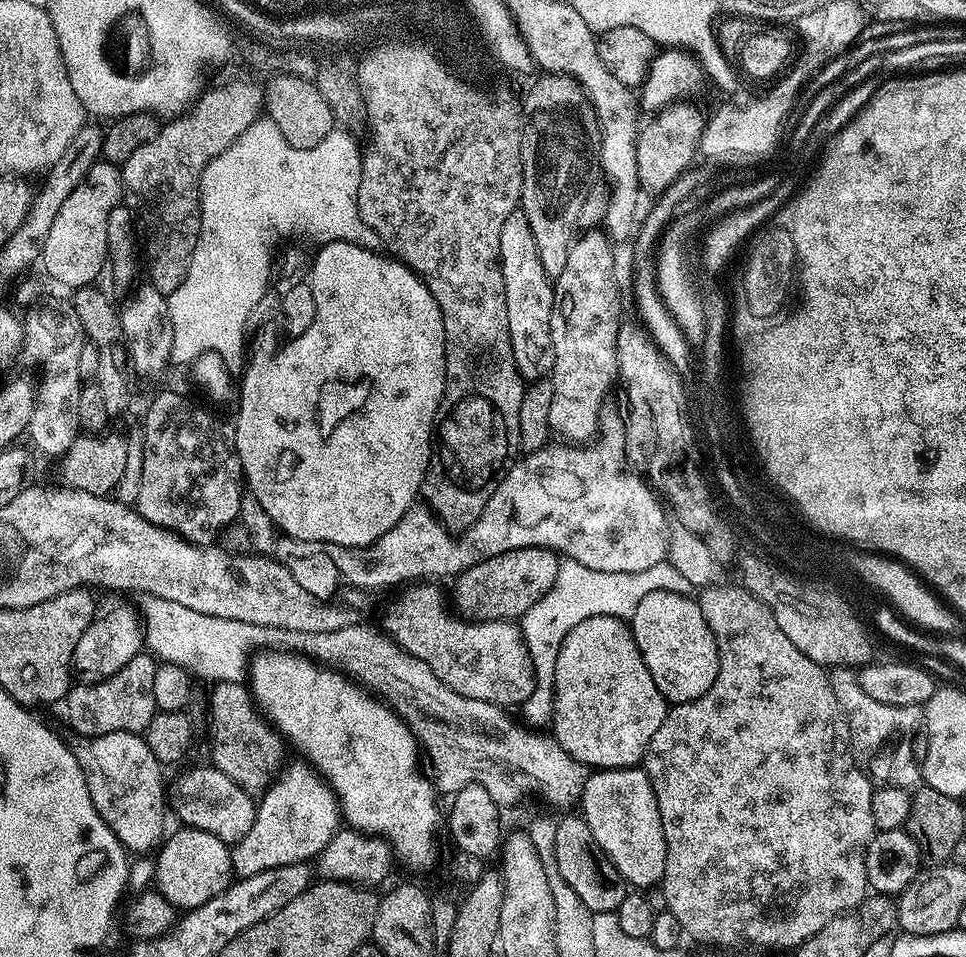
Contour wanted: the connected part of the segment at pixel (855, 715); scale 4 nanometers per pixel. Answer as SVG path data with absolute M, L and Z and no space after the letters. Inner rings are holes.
M850 668L831 669L830 679L834 698L838 698L838 706L842 706L844 716L848 719L852 751L866 765L869 777L881 785L893 784L899 788L915 789L921 783L922 768L917 757L916 760L912 757L912 735L916 731L919 733L922 728L921 706L883 705L882 702L874 702L862 690L857 673Z

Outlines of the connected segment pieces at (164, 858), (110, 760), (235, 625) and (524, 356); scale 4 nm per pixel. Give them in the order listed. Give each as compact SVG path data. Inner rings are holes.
M187 826L177 829L172 837L169 835L159 845L155 853L154 888L164 895L166 902L170 902L173 908L191 910L210 902L210 898L222 894L233 883L232 853L229 845L214 838L214 834L206 834L206 830Z
M111 732L101 736L72 734L69 737L66 743L72 749L74 758L78 758L78 766L84 771L94 810L98 810L106 826L110 826L120 845L129 853L151 853L165 835L165 769L158 762L158 758L154 758L143 735L134 732Z
M151 597L150 603L152 605L148 608L148 616L146 612L147 651L165 664L177 664L189 671L196 671L198 674L200 672L208 682L243 681L246 676L246 661L254 650L269 645L266 643L274 637L270 628L200 614L160 597Z
M521 210L512 212L502 226L500 265L502 282L506 286L506 319L510 321L514 362L525 381L543 380L554 366L554 342L550 330L554 284L546 270L542 270L542 258L538 258L538 242L534 242L534 230Z

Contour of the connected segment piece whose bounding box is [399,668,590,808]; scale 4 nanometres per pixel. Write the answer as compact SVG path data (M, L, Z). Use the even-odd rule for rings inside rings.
M431 668L424 672L424 692L428 692L428 680L432 680L432 692L440 692L440 700L428 704L424 728L408 712L399 714L421 742L427 759L429 756L436 774L434 782L441 793L455 794L469 784L481 785L497 807L504 808L518 803L528 785L532 790L538 789L554 806L575 805L579 801L590 769L566 754L554 736L518 724L500 705L466 698L450 690ZM444 692L456 696L456 700L464 700L464 704L444 704Z

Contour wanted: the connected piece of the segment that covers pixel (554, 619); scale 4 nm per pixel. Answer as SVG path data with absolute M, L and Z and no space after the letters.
M567 558L561 559L558 566L558 578L554 578L554 586L526 610L518 623L526 650L530 650L530 658L536 675L536 688L530 698L522 705L523 719L529 725L540 726L552 714L552 683L554 682L554 666L556 655L570 630L578 626L586 618L595 616L618 616L630 618L634 610L638 610L638 602L646 598L646 594L666 590L679 596L692 596L694 589L687 578L679 570L674 570L670 562L650 566L650 570L638 570L630 574L614 574L602 570L590 570L590 566L582 566L582 562L574 562Z

